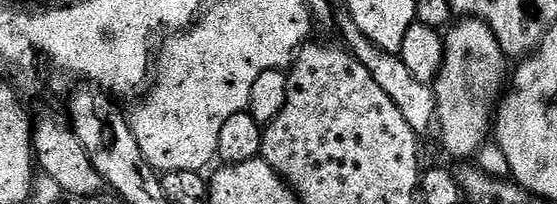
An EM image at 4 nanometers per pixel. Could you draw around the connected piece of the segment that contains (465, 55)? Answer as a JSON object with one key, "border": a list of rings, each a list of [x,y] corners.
{"border":[[[475,17],[458,22],[446,33],[442,69],[433,85],[435,124],[442,146],[453,156],[469,158],[490,135],[495,107],[507,82],[509,62],[487,23]]]}

